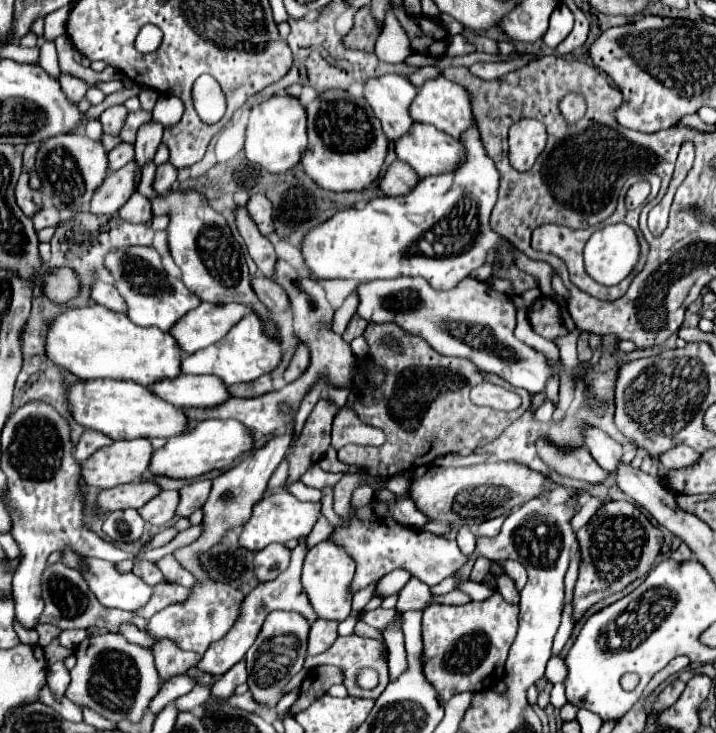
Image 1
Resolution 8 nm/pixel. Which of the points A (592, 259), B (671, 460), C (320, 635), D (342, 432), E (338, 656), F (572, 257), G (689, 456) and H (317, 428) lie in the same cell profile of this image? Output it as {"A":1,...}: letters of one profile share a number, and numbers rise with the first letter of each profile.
{"A":1,"B":2,"C":3,"D":4,"E":5,"F":6,"G":2,"H":7}

